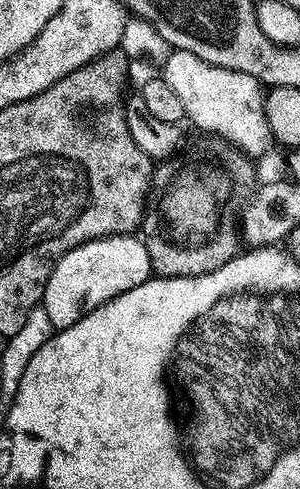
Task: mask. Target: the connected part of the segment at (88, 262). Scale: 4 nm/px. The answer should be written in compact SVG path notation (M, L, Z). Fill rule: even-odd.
M134 235L97 237L70 249L64 256L53 262L54 270L42 289L40 305L47 312L55 330L72 327L86 313L91 313L105 301L119 297L132 287L140 287L151 280L150 252L146 244Z

